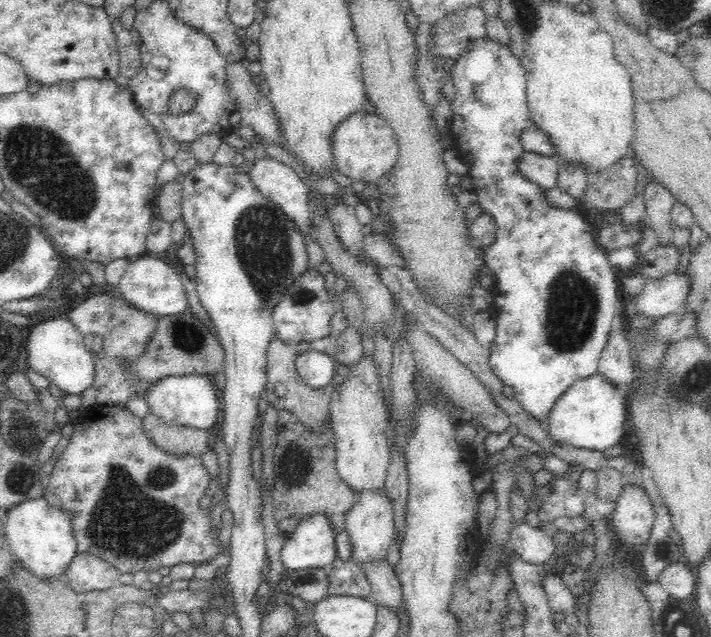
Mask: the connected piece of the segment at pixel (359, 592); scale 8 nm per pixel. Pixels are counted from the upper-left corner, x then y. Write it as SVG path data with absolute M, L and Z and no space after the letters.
M336 558L324 568L328 577L328 595L357 596L363 599L371 595L370 583L362 566Z

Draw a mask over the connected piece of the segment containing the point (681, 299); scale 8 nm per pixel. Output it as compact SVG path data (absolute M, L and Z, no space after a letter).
M677 270L664 278L650 279L633 300L634 313L642 319L656 319L680 312L691 287L689 275Z

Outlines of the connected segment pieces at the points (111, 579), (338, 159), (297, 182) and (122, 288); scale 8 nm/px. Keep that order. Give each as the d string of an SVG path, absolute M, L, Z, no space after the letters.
M80 553L70 560L65 575L68 586L77 592L108 590L119 583L121 575L108 561L90 553Z
M366 111L352 114L335 128L332 146L338 173L346 175L352 181L377 183L392 168L396 168L398 139L390 125L379 115Z
M258 155L258 158L254 159L253 166L248 172L253 186L266 198L276 204L285 217L294 221L300 231L304 231L304 234L308 234L313 223L311 218L314 215L311 209L311 204L308 202L308 196L310 195L307 186L302 183L302 180L298 178L296 172L292 168L289 168L282 162L268 156Z
M139 256L130 259L126 272L117 284L115 293L124 298L133 308L155 315L156 317L172 316L189 312L186 291L175 269L164 262L163 257Z

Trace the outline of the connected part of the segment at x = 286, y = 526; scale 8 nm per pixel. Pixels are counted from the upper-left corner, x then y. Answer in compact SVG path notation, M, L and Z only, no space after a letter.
M277 410L277 445L274 450L274 484L272 488L273 517L282 533L291 533L300 520L311 514L321 514L330 521L332 531L345 530L347 512L357 495L337 473L333 431L321 435L306 429L288 410Z

